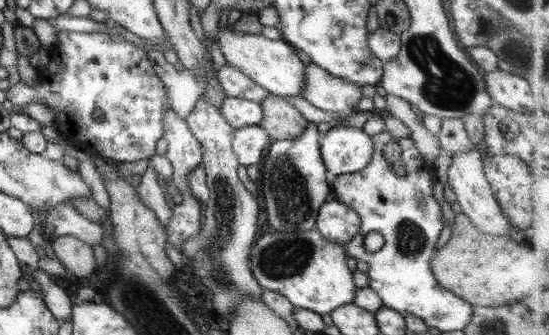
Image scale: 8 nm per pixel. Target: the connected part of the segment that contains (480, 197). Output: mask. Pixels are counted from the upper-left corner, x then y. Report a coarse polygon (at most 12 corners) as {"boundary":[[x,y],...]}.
{"boundary":[[482,149],[452,157],[462,213],[489,236],[516,232],[483,171]]}

